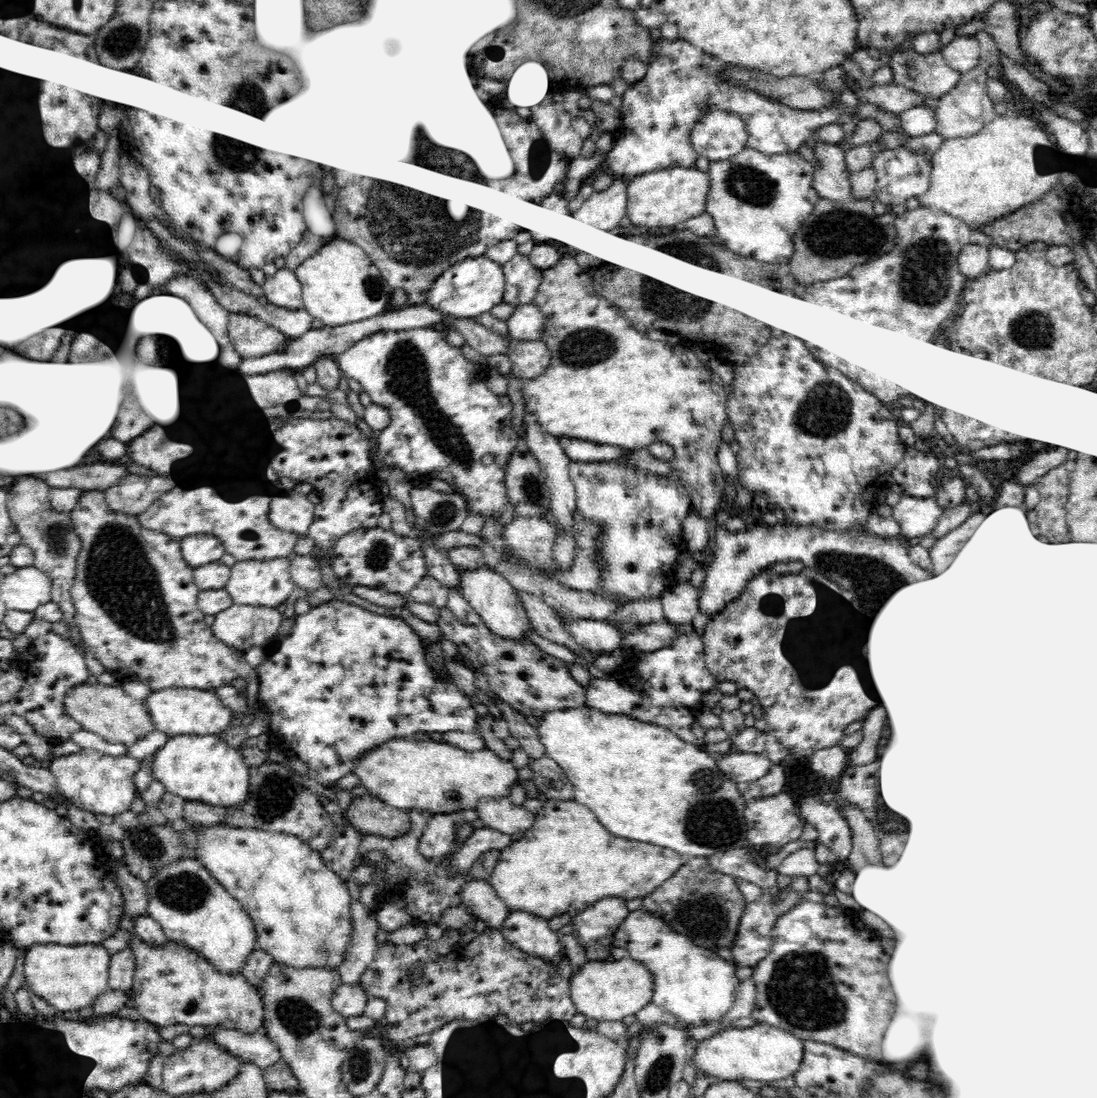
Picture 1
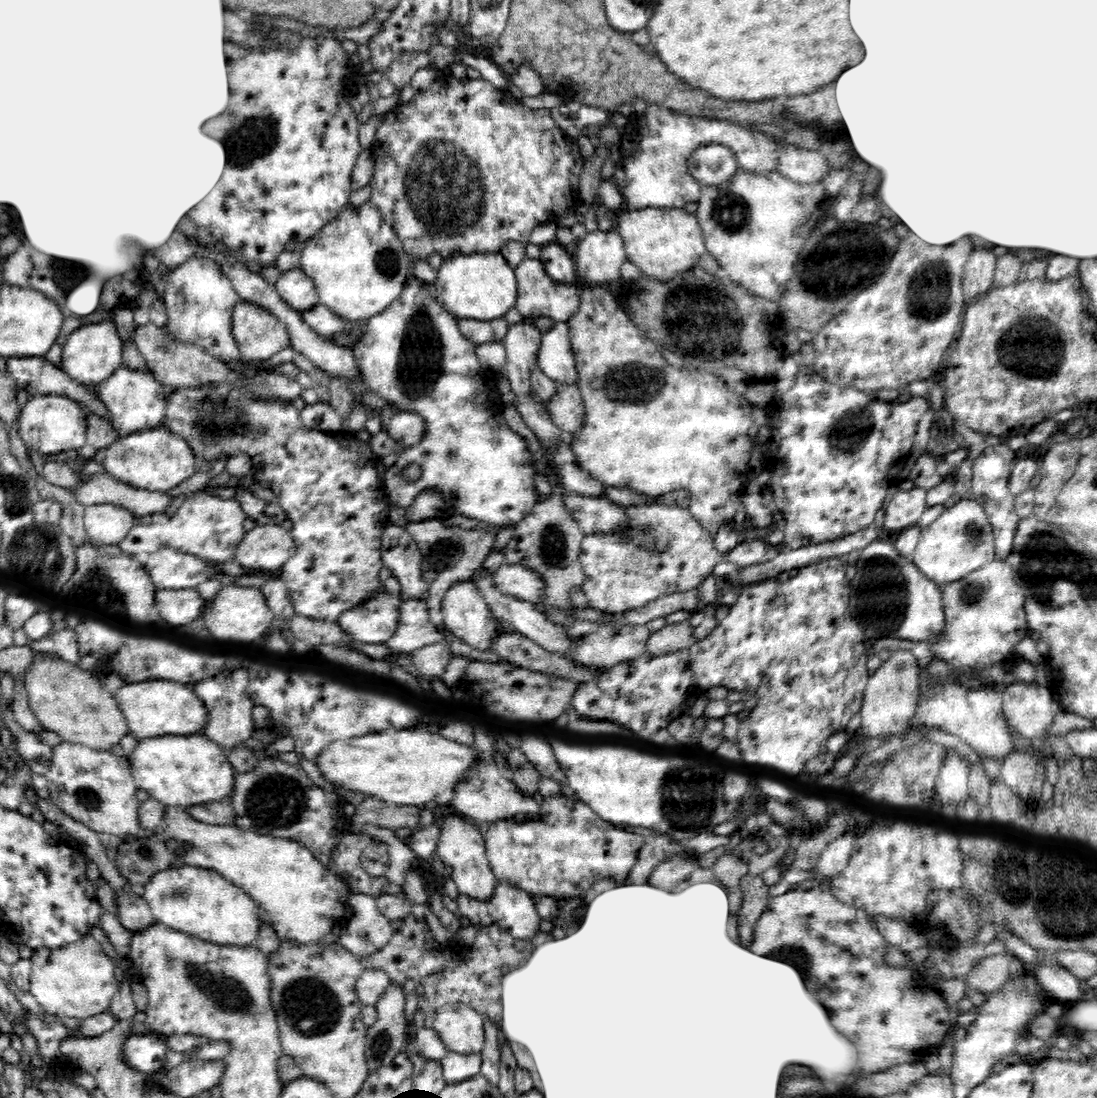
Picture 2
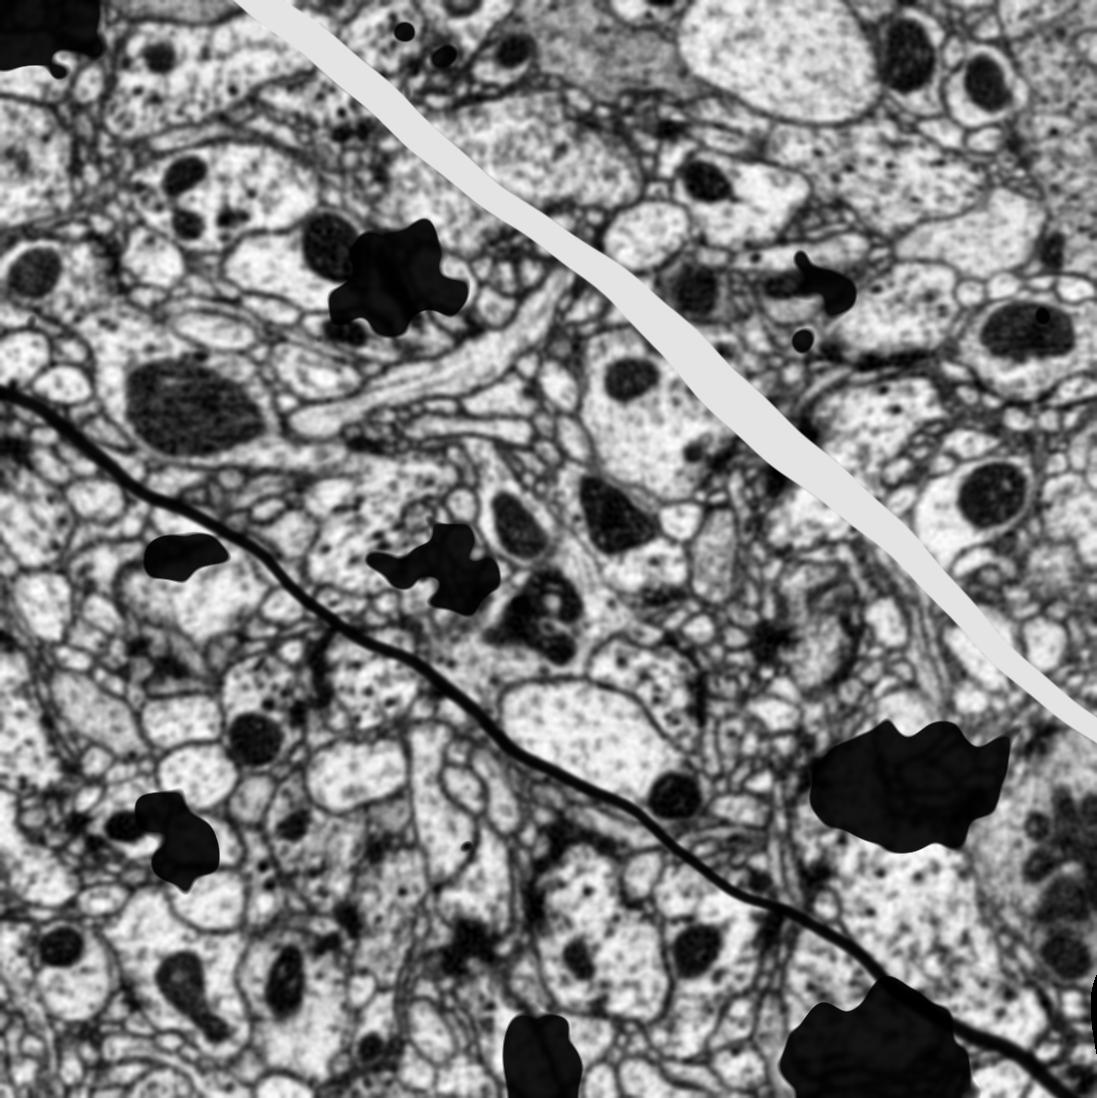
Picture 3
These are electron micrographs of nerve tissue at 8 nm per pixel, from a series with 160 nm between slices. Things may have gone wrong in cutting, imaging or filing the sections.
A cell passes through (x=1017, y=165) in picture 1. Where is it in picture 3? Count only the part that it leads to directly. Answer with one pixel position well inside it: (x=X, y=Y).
(x=994, y=240)

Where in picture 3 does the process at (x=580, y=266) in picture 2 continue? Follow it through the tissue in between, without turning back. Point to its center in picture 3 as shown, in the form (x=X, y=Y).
(x=478, y=361)

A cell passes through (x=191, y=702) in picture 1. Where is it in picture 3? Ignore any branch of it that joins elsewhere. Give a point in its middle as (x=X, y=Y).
(x=170, y=723)

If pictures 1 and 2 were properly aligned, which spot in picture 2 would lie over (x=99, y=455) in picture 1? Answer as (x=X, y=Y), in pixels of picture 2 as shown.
(x=88, y=457)

